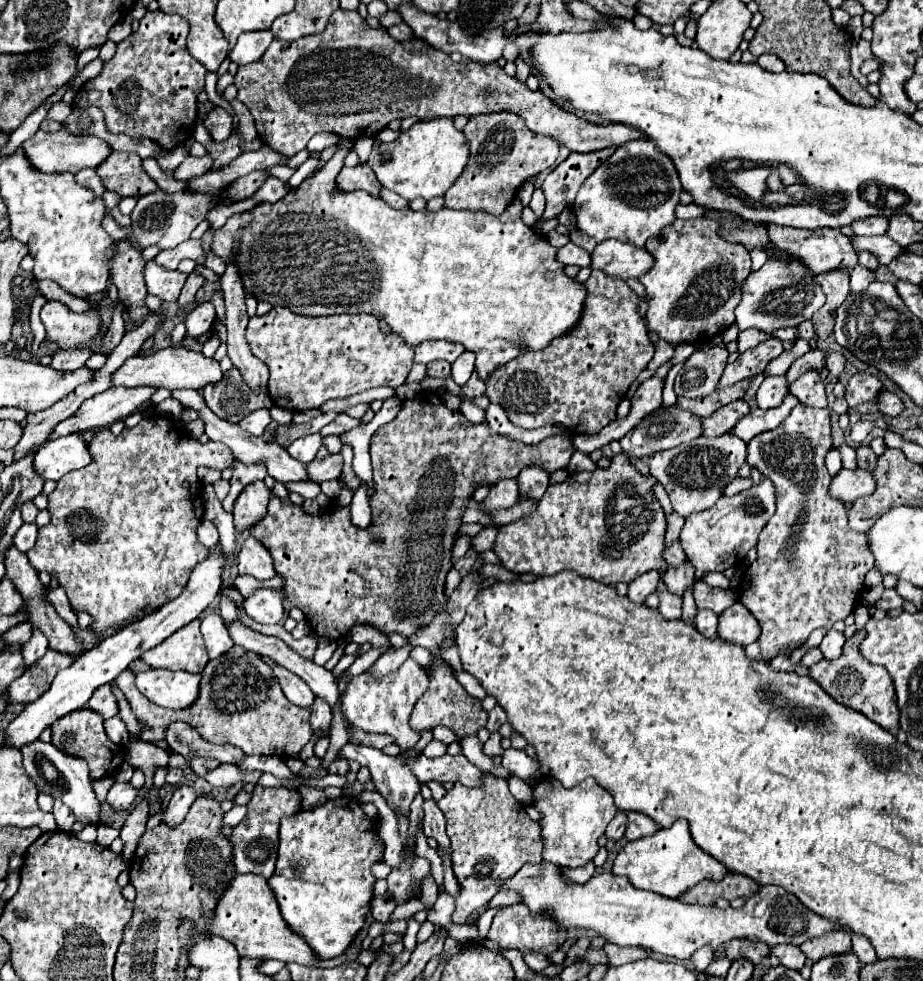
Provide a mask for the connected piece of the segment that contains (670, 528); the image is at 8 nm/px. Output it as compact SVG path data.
M671 512L671 514L665 514L665 520L667 520L665 544L673 544L673 542L679 538L679 532L681 532L681 528L683 528L683 522L685 522L685 518L681 518L679 514Z

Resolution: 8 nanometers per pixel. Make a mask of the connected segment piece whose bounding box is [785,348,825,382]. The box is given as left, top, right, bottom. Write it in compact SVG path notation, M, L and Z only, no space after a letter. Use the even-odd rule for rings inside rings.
M813 348L811 352L807 352L805 356L801 356L799 360L795 360L793 364L791 364L791 368L787 370L787 380L789 382L793 382L795 378L799 378L803 372L807 372L807 370L815 370L815 372L821 372L823 370L823 366L825 366L825 350L821 350L821 348Z

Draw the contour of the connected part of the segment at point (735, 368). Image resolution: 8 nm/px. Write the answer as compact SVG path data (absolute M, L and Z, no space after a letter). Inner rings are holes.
M769 338L767 342L759 344L757 348L751 348L747 352L743 352L733 364L727 364L719 384L717 384L717 390L725 388L725 386L733 386L735 382L739 380L745 380L745 378L753 378L761 372L765 372L767 364L777 358L779 354L783 352L783 346L777 338Z

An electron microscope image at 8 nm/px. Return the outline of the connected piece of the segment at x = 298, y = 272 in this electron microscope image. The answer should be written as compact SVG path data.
M341 140L333 158L309 180L305 180L295 192L287 194L283 200L275 202L275 204L259 204L257 208L231 216L227 220L227 224L223 228L219 228L215 232L211 250L229 260L231 258L231 250L235 246L235 240L239 240L239 254L237 254L237 266L243 278L245 288L261 302L269 302L273 306L283 306L289 308L295 314L305 314L305 316L331 316L331 314L373 314L377 318L383 318L389 328L397 334L401 334L405 338L405 342L409 346L417 346L425 340L447 340L453 344L461 344L465 350L473 352L477 356L477 374L483 382L487 382L487 378L501 366L505 366L509 360L517 358L523 350L543 350L551 340L565 336L567 332L571 332L571 328L575 328L575 324L579 324L579 316L583 316L583 298L587 288L583 288L581 282L575 282L571 278L565 276L563 266L555 260L557 248L553 248L543 236L539 236L533 228L525 226L521 222L521 202L515 200L511 202L503 214L499 216L491 216L485 212L471 212L471 210L451 210L451 208L441 208L437 212L431 210L421 210L421 212L413 212L409 208L405 210L395 210L391 208L387 202L383 202L381 198L375 198L367 192L337 192L337 184L335 184L335 176L337 170L343 168L345 164L345 156L353 150L353 142L351 140Z

